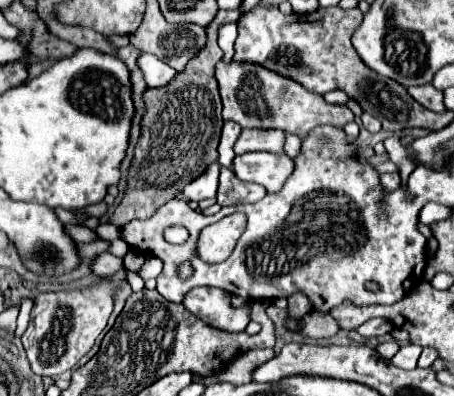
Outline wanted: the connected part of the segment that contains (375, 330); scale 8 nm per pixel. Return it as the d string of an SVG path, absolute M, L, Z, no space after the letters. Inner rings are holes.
M371 319L369 323L363 323L357 333L363 335L363 337L381 337L381 335L387 335L393 331L393 325L387 321L387 319Z

